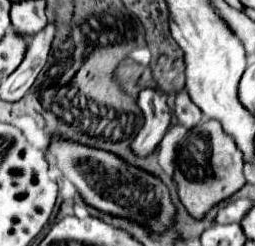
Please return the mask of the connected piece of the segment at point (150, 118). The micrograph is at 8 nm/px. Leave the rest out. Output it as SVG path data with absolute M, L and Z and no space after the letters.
M145 88L139 92L139 108L145 114L145 124L137 138L133 140L131 148L137 156L147 156L155 150L155 146L165 136L171 120L173 110L167 104L167 94L159 92L157 88Z

